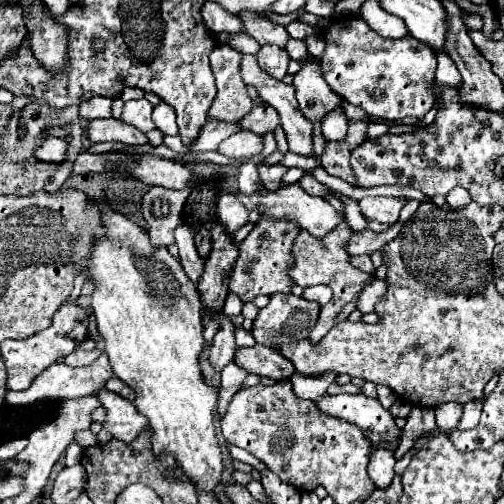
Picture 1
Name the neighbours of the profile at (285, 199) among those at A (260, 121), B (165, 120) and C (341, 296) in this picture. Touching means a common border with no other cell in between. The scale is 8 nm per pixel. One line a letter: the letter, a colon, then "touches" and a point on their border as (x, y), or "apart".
A: apart
B: apart
C: touches (324, 235)

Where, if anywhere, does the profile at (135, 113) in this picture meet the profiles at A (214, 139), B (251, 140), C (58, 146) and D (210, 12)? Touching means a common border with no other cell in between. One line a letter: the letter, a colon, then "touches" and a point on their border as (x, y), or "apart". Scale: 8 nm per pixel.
A: apart
B: apart
C: apart
D: apart

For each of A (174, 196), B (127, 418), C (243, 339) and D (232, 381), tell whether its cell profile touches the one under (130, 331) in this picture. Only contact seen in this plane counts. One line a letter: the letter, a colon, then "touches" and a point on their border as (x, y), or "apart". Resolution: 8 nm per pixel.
A: touches (151, 240)
B: touches (143, 415)
C: apart
D: touches (219, 402)

